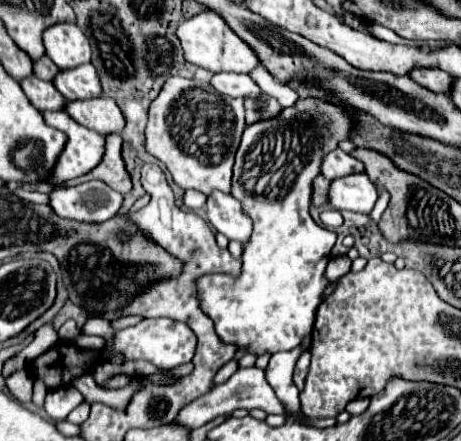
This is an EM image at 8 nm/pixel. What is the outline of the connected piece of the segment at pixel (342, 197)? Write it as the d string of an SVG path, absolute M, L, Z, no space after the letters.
M362 173L334 179L330 185L330 205L338 211L370 213L378 199L376 185Z

